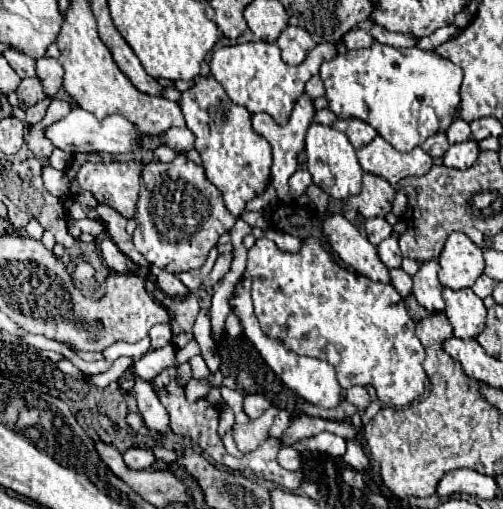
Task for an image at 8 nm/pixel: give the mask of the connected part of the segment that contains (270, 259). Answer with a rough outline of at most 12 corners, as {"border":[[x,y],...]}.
{"border":[[248,249],[262,331],[404,407],[426,351],[390,283]]}

